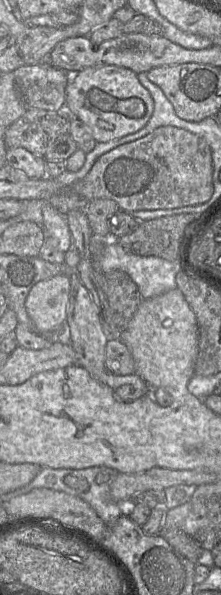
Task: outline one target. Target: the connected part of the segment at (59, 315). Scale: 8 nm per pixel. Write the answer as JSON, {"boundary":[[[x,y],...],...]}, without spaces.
{"boundary":[[[62,272],[50,279],[39,281],[31,288],[25,307],[37,333],[52,331],[65,322],[69,289],[69,275]]]}

